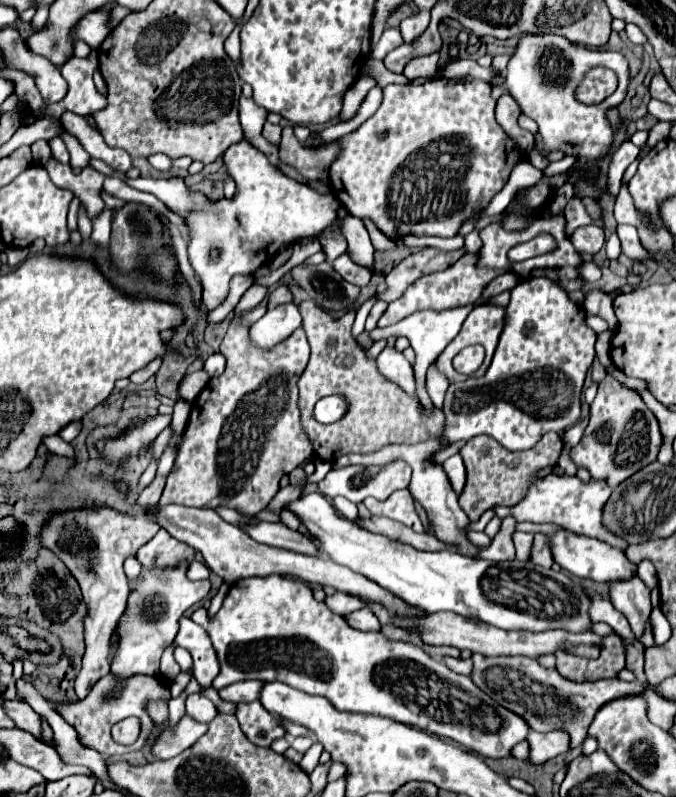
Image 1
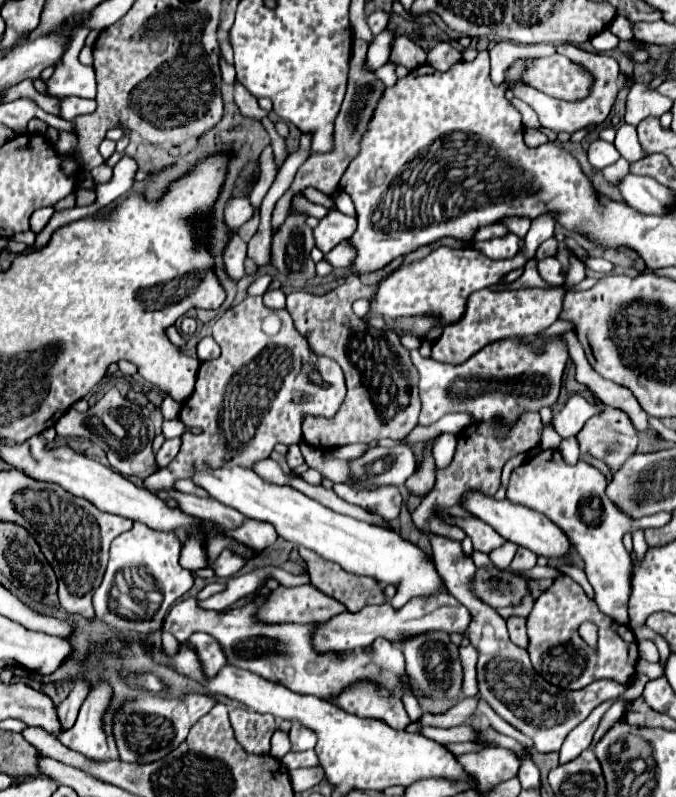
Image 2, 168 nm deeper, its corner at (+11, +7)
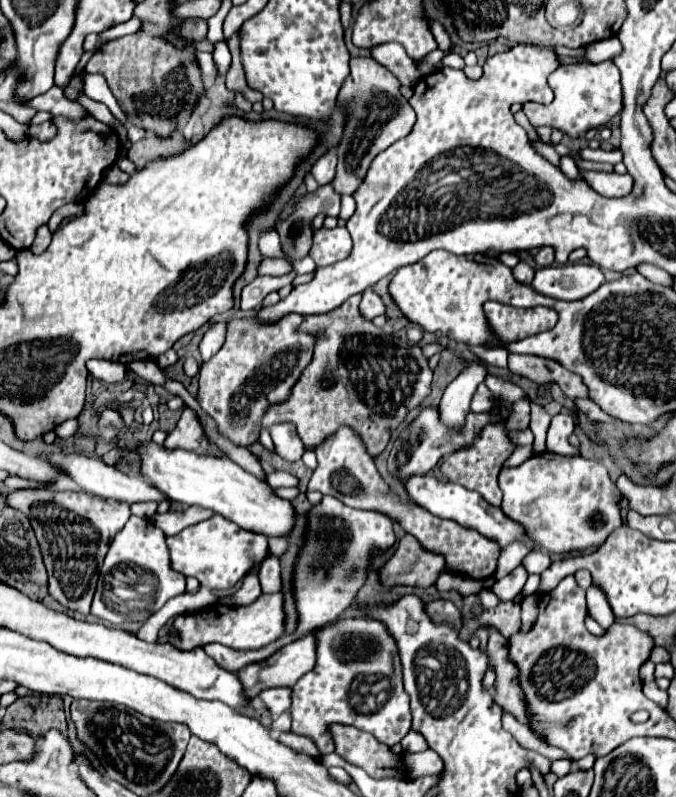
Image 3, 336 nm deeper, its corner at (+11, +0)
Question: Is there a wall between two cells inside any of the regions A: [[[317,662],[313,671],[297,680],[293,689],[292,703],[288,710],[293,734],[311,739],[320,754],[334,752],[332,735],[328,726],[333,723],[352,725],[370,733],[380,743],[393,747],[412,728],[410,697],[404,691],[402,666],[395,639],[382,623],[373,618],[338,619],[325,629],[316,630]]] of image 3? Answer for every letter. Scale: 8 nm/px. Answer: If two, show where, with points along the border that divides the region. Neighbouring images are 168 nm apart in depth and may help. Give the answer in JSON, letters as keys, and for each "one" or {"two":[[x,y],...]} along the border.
{"A":"one"}

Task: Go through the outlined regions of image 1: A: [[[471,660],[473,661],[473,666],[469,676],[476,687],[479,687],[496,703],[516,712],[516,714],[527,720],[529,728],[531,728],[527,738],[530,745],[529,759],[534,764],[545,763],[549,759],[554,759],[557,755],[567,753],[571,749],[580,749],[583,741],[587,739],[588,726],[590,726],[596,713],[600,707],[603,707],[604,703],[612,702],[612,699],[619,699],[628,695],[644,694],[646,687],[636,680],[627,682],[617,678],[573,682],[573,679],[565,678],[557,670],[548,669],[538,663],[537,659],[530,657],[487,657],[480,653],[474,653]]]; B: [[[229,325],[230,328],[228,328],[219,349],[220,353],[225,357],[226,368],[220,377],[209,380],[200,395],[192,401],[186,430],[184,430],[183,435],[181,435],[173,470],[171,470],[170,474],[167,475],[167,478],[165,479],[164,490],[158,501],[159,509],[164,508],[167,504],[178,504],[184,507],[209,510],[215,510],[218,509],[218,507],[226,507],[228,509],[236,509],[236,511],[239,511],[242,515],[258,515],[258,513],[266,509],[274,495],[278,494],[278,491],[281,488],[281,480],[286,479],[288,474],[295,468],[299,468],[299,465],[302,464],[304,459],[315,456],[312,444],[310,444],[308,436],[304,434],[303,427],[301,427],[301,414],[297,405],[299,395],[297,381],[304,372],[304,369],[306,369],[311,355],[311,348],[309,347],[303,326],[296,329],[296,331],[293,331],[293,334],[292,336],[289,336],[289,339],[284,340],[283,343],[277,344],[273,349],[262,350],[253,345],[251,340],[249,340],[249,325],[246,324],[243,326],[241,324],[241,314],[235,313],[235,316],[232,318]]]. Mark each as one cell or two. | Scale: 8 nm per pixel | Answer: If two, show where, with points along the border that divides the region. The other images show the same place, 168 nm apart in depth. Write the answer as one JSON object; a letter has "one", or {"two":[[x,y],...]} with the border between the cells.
{"A":{"two":[[531,730],[563,729],[568,735],[568,745],[571,748]]},"B":"one"}

